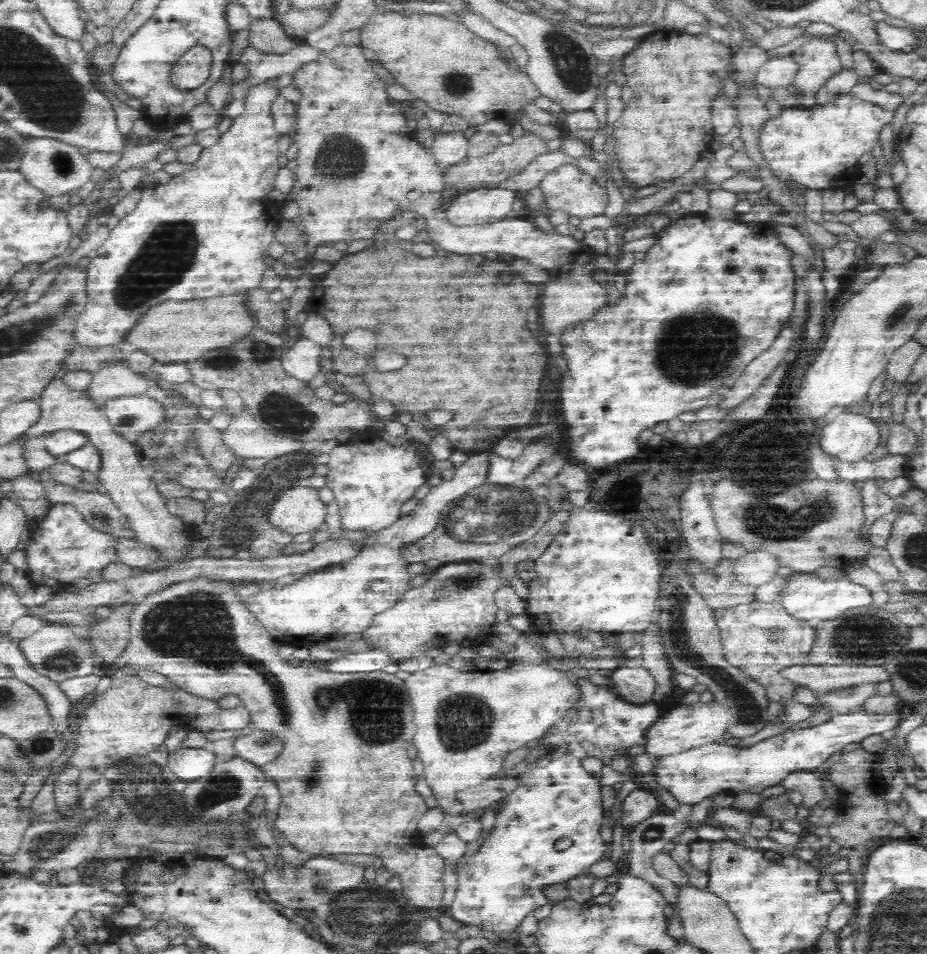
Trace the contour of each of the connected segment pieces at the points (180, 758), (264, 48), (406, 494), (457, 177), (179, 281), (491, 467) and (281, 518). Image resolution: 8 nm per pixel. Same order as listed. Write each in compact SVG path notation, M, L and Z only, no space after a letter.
M181 747L169 754L167 764L178 780L192 783L210 775L216 754L202 748Z
M276 17L252 22L248 48L256 53L284 55L290 53L297 44L284 35Z
M366 430L354 436L356 438L351 438L349 442L338 444L325 457L329 467L326 486L332 489L340 508L342 532L376 533L389 528L401 518L402 504L414 496L427 477L416 449L417 442L392 446Z
M526 132L508 145L501 144L492 152L482 156L468 156L460 164L447 168L447 188L466 193L478 188L501 187L506 180L516 178L526 166L530 166L538 156L542 156L547 152L547 146L542 138Z
M266 82L266 84L258 84L248 94L243 114L233 120L234 122L229 130L220 134L219 139L212 146L203 148L200 151L200 156L191 164L188 170L172 176L166 184L144 186L138 204L128 214L122 215L119 218L118 225L110 229L105 242L93 252L85 270L87 304L84 312L76 322L75 336L78 346L103 347L117 345L124 338L124 334L132 328L130 324L133 325L133 322L144 312L144 308L150 308L152 304L158 304L162 300L178 300L178 302L206 300L206 298L226 296L226 294L244 294L253 288L260 287L263 272L266 270L264 258L268 255L270 244L274 242L276 230L278 230L278 224L282 220L280 204L270 199L270 192L274 190L275 176L278 174L280 168L277 142L281 135L275 131L271 117L271 106L274 98L278 95L278 89L274 87L273 82Z
M544 444L526 446L526 450L523 450L523 453L512 461L501 457L493 450L489 451L484 483L506 487L521 485L522 481L540 466L538 464L540 458L544 460L552 454L554 454L554 450Z
M315 484L300 485L282 492L273 504L269 523L293 536L316 531L325 523L327 504Z

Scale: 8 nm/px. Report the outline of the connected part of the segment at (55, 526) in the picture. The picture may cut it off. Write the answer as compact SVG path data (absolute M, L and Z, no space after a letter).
M72 501L52 504L48 514L35 522L30 531L30 544L24 550L28 558L31 583L46 585L58 592L77 578L98 580L104 568L120 562L119 538L112 533L94 529L83 518Z

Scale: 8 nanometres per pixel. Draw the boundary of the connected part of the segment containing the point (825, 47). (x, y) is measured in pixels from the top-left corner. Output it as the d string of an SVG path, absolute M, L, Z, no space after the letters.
M812 38L796 49L788 49L787 53L798 65L793 85L802 94L815 97L830 78L845 70L831 38Z

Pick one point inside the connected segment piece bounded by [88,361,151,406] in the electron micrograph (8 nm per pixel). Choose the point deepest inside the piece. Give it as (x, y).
(116, 380)

